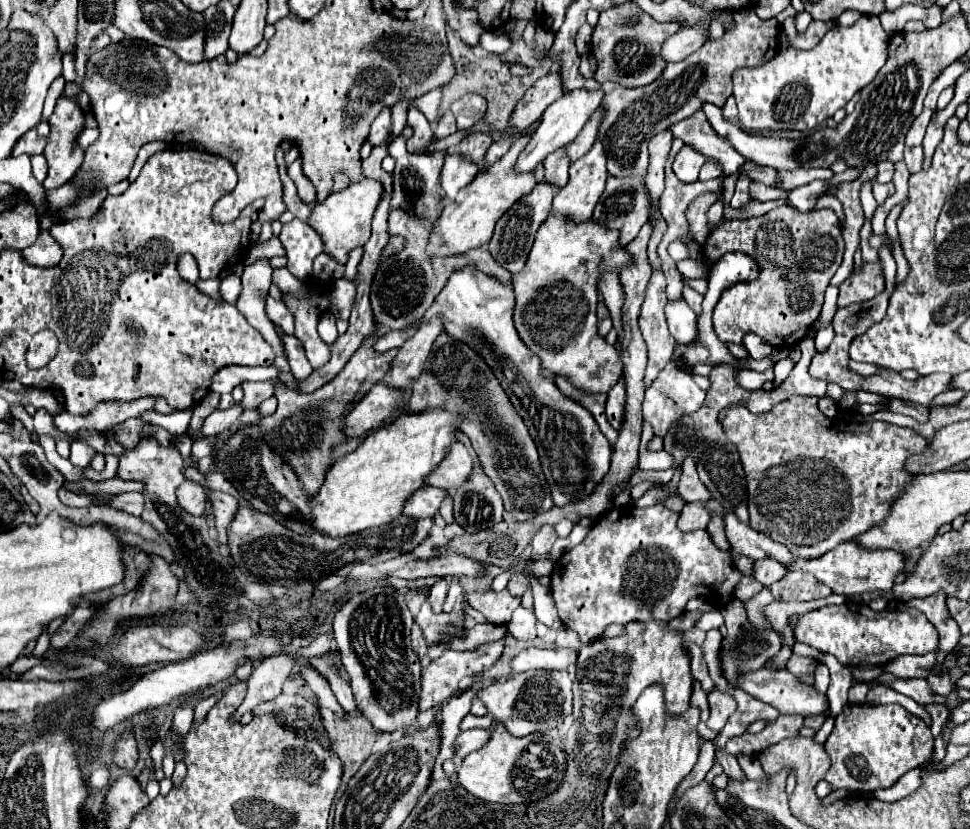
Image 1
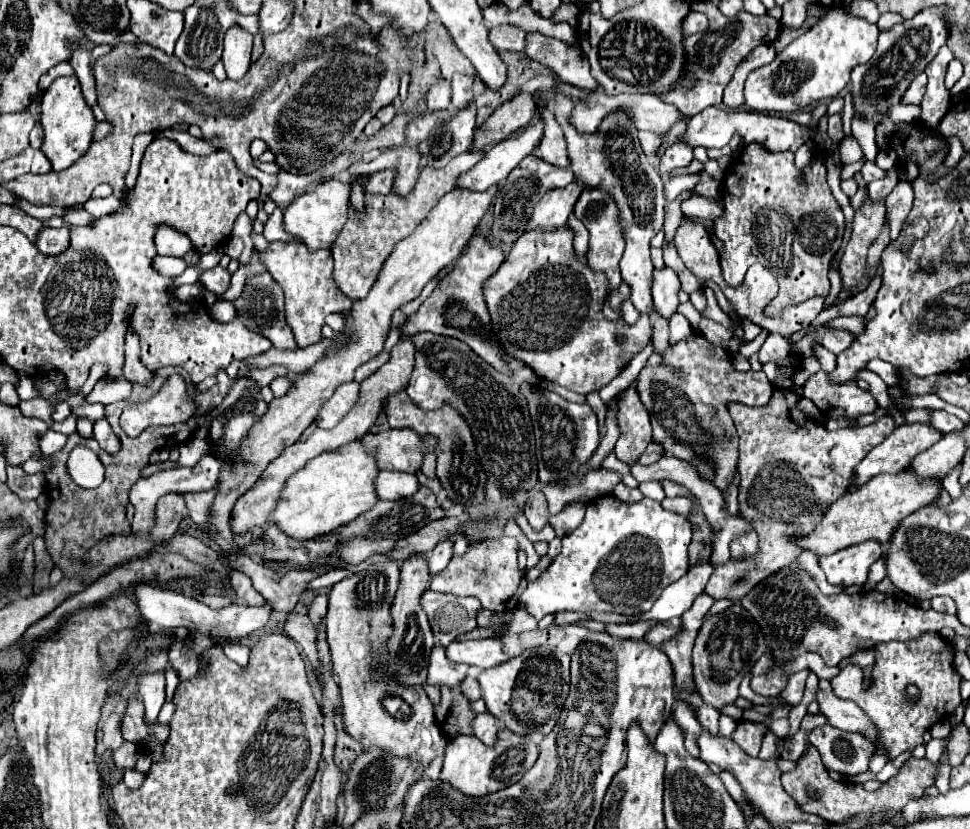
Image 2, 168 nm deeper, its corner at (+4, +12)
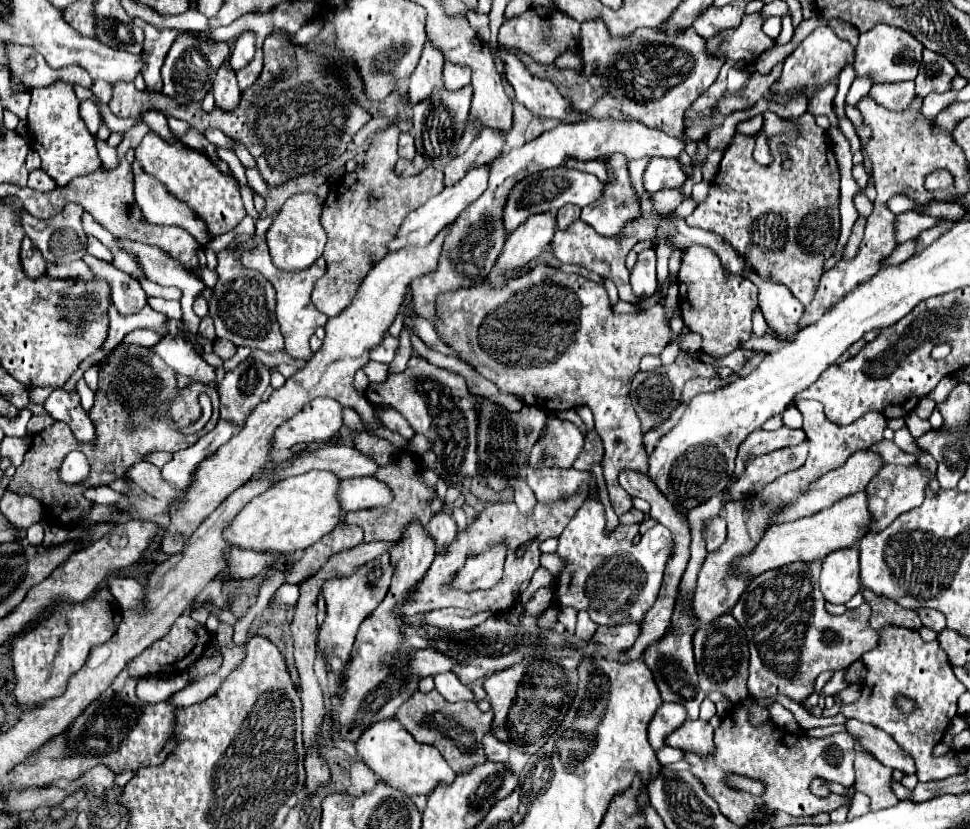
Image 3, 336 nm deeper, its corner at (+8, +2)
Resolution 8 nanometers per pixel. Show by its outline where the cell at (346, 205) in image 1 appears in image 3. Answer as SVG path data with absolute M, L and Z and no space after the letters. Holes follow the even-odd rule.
M314 192L294 194L292 198L286 200L286 204L282 206L276 220L266 232L268 250L278 268L284 268L288 272L304 270L304 268L310 268L322 256L322 250L328 242L326 230L322 228L322 222L320 222L322 208L324 208L324 200L318 198Z

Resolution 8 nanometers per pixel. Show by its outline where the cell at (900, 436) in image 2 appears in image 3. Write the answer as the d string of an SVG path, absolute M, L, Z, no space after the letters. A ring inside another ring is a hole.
M858 450L854 452L854 456L850 456L850 460L842 466L842 468L836 468L832 472L828 472L826 476L822 476L820 480L816 480L812 486L810 486L810 492L804 494L800 500L796 500L794 504L786 506L782 510L782 514L776 518L776 524L782 524L782 522L790 522L790 520L798 520L798 518L804 518L804 516L812 516L824 508L830 508L836 500L842 500L846 496L852 496L854 492L862 492L866 490L868 482L872 480L874 474L878 474L878 470L884 466L884 460L880 454L876 452L870 452L870 450Z

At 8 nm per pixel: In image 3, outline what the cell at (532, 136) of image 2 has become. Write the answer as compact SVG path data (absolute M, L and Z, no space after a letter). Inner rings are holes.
M482 164L482 166L478 166L478 168L472 168L472 170L468 172L468 176L462 178L460 182L456 182L456 184L452 184L452 186L446 186L438 196L430 198L430 200L428 200L426 204L422 204L418 210L410 212L410 216L404 220L402 228L398 230L396 240L388 244L388 250L394 252L394 250L400 250L400 248L404 248L404 246L408 246L408 244L428 244L444 226L452 224L452 222L460 216L460 212L462 212L464 208L468 208L476 198L482 196L482 192L488 188L488 178L490 178L490 164Z

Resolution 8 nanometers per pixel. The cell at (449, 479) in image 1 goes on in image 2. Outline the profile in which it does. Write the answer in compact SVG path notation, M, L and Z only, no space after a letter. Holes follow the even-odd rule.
M410 428L368 432L362 436L362 442L378 454L378 466L382 466L382 470L398 472L416 472L422 466L424 452L436 446L436 438L420 436Z

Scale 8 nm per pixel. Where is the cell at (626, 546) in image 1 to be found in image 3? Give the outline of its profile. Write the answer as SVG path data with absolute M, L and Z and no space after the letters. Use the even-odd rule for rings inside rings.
M584 502L582 508L578 510L578 514L572 518L572 522L564 528L564 532L558 538L556 554L564 562L564 570L558 574L558 578L554 582L554 602L560 608L572 606L576 610L586 610L590 614L590 618L600 626L620 626L620 624L628 624L628 622L640 624L644 620L646 612L654 606L654 600L658 598L664 568L672 554L674 540L666 526L656 524L642 536L642 542L634 544L632 538L638 534L638 528L640 528L640 524L630 524L630 526L620 524L614 530L608 530L604 506L600 502Z

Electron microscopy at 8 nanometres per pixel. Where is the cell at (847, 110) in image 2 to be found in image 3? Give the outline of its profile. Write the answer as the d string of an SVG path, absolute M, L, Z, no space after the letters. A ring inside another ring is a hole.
M856 78L856 80L852 82L852 86L850 86L850 90L848 90L846 102L848 102L850 106L856 106L856 104L858 104L858 100L860 100L862 96L866 96L866 94L868 94L870 86L872 86L872 82L870 82L868 78Z

